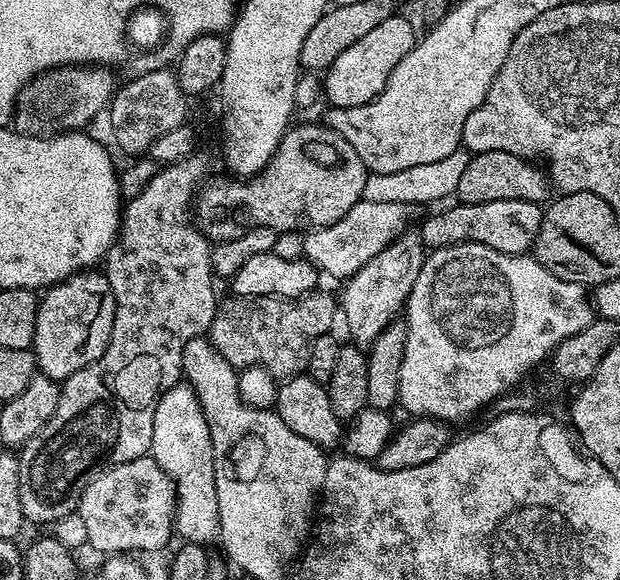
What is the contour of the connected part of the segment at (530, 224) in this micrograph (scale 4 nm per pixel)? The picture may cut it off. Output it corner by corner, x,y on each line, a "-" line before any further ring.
504,199
496,203
450,204
442,207
447,209
432,214
423,223
422,229
420,228
422,244
427,250
433,251
464,243
480,243
484,247
492,247
492,251
511,255
526,255
533,250
544,212
539,202

